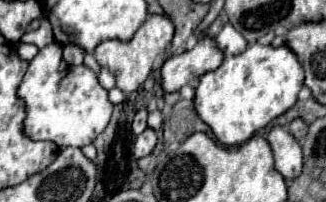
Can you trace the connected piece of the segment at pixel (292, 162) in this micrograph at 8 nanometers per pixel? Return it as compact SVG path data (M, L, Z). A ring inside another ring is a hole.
M280 125L272 127L268 133L268 143L274 153L276 171L286 179L292 181L302 171L302 147L300 143Z

